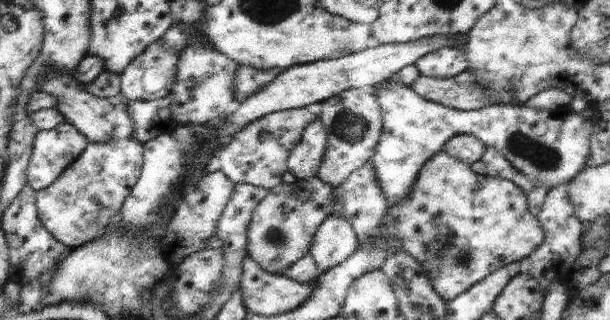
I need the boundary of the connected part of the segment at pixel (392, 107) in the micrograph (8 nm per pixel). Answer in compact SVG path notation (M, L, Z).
M388 83L384 87L377 87L373 92L380 103L383 127L370 163L373 163L374 175L378 179L378 185L381 185L380 189L388 205L394 205L396 201L404 199L410 193L416 181L416 175L420 173L424 163L432 159L436 153L442 152L444 145L456 135L472 135L486 148L500 151L502 157L517 171L526 175L528 180L544 185L546 189L554 189L560 187L562 183L574 180L576 175L585 169L588 155L590 155L589 142L594 129L593 120L584 119L584 115L575 113L569 106L547 111L533 109L526 105L496 104L486 105L476 111L464 111L423 99L406 85Z

